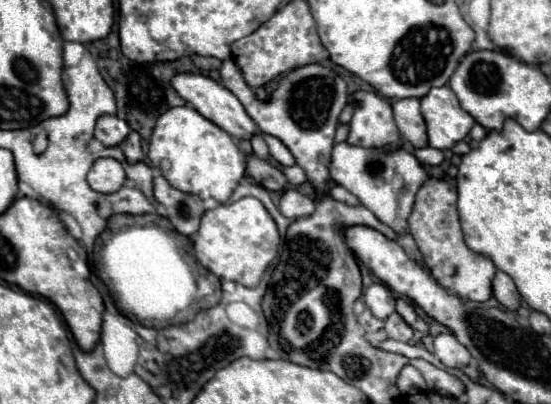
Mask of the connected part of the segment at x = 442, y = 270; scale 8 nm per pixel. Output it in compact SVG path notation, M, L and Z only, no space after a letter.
M435 177L423 183L409 217L409 233L413 235L425 265L431 269L431 275L441 287L459 295L461 299L471 299L477 303L483 303L491 297L491 279L497 269L489 257L473 253L465 245L457 217L457 189L451 183Z

